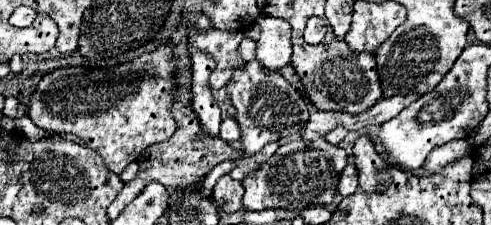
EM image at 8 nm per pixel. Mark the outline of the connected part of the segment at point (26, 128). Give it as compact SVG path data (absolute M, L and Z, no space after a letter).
M24 114L16 120L16 130L18 134L22 134L26 140L42 140L42 138L50 138L52 132L44 132L42 128L38 128L36 124L32 124L30 116Z

